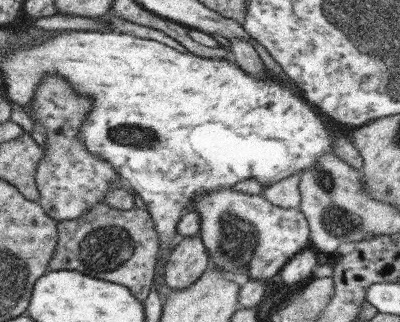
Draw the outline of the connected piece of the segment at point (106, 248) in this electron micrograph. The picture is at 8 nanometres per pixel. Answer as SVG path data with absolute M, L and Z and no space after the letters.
M98 203L76 220L56 223L55 229L57 242L48 262L48 271L74 270L89 278L120 284L143 304L153 282L159 249L154 221L148 212L136 207L115 210Z

